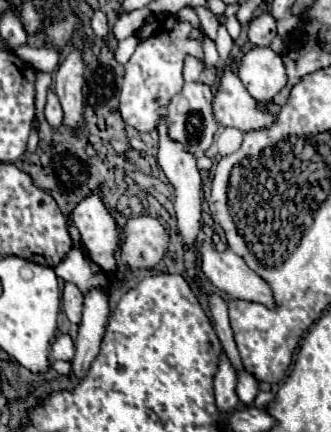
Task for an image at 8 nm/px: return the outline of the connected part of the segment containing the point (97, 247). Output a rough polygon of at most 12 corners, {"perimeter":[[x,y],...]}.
{"perimeter":[[94,191],[74,209],[88,257],[116,271],[116,223]]}

